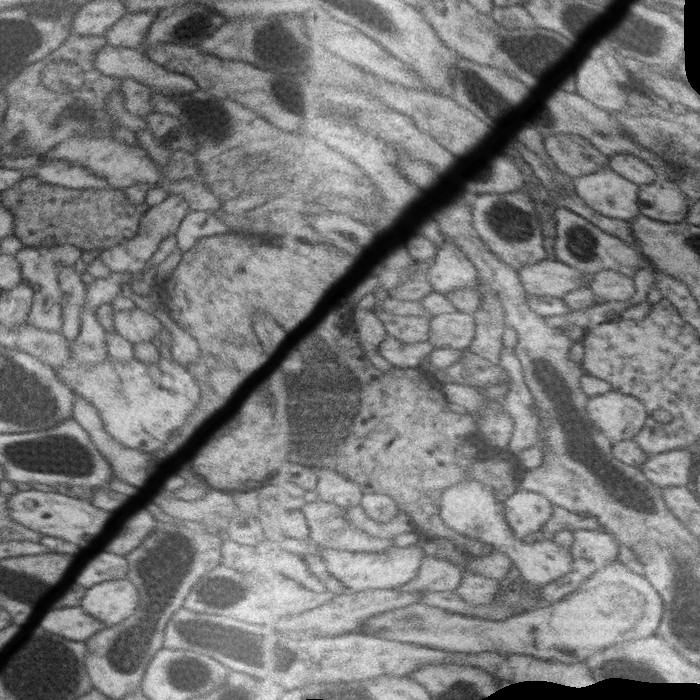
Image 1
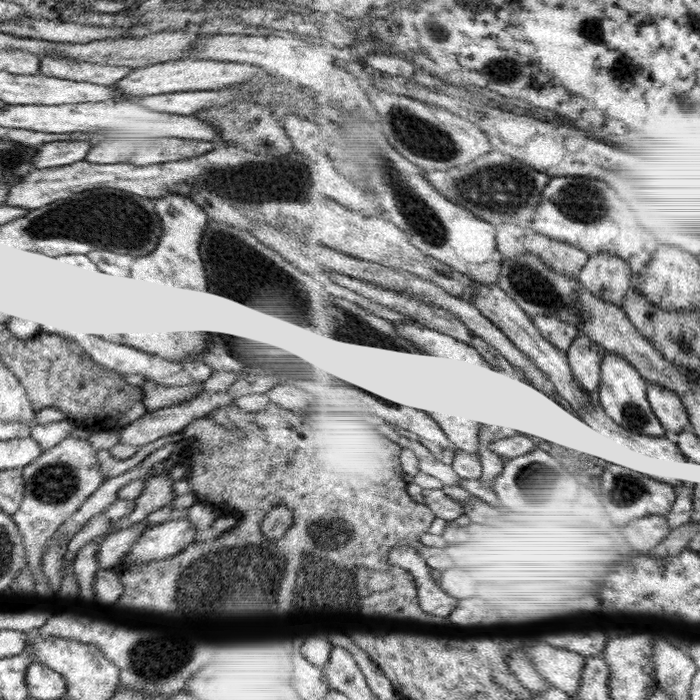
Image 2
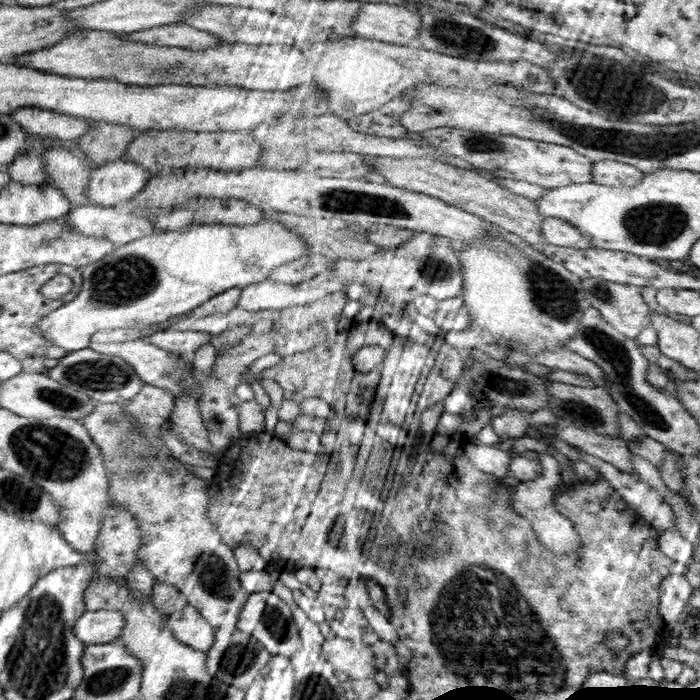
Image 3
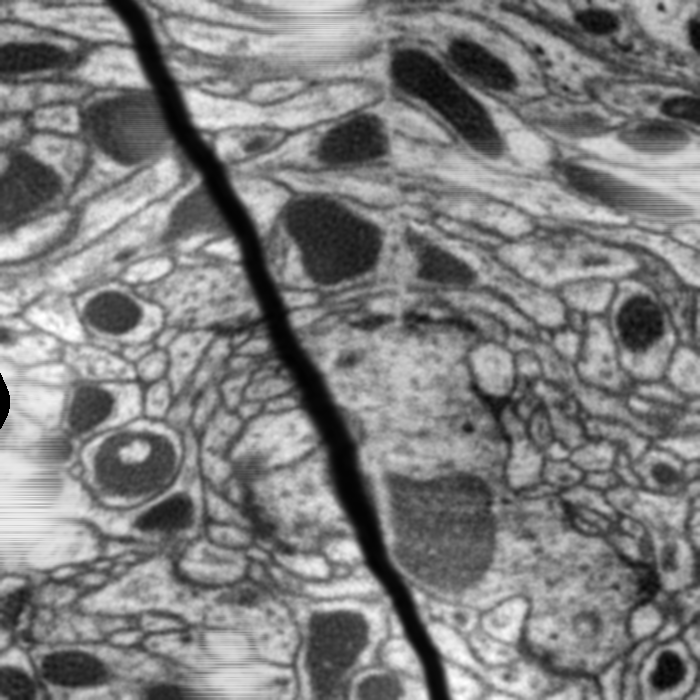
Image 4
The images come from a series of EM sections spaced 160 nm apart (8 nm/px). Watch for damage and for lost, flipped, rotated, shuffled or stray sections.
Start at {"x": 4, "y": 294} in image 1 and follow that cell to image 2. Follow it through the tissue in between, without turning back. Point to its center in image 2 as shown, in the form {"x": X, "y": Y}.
{"x": 8, "y": 488}

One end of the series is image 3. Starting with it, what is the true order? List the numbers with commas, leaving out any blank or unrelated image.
3, 2, 4, 1

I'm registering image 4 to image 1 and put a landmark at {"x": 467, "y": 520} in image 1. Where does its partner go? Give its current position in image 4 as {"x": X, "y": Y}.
{"x": 589, "y": 630}

